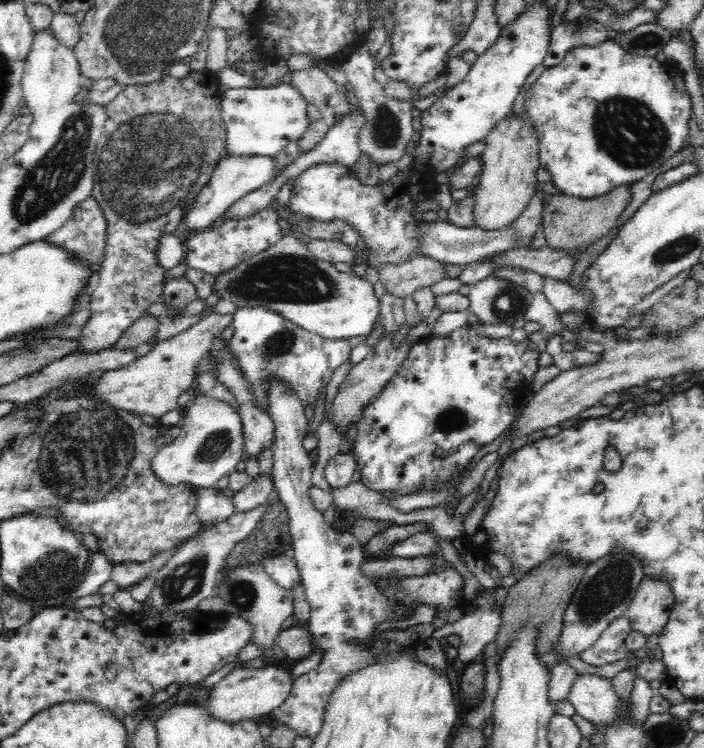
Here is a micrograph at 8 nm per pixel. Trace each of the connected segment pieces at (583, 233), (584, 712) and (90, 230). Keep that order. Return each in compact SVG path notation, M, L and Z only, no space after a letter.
M632 184L618 185L605 195L591 199L573 197L560 191L544 197L542 224L546 245L575 255L584 252L596 240L604 238L616 226L616 220L624 212L626 206L630 204Z
M594 674L577 675L570 687L567 700L574 706L575 713L594 726L617 727L623 713L619 707L619 697L610 681Z
M93 195L84 198L84 202L80 202L72 216L66 220L66 224L62 228L55 230L50 236L46 236L42 241L48 241L74 253L78 259L86 261L88 267L92 269L92 277L90 283L88 284L88 290L82 294L82 297L79 299L79 302L75 304L75 312L80 311L85 308L90 308L90 300L92 300L92 288L96 286L98 282L97 272L99 271L102 257L104 257L104 249L106 246L106 236L105 232L107 230L107 220L105 219L103 210L98 204L98 201L93 197Z

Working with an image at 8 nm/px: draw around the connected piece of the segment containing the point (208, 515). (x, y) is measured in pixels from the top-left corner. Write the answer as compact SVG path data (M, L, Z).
M202 487L196 491L198 500L195 513L204 527L230 518L234 513L233 499L218 494L215 487Z

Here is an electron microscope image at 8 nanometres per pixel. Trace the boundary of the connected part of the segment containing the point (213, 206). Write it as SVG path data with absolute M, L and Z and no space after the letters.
M224 153L216 163L210 180L202 187L192 206L184 214L188 230L197 233L208 229L214 220L223 216L233 202L258 190L258 187L264 186L272 178L274 172L275 157Z

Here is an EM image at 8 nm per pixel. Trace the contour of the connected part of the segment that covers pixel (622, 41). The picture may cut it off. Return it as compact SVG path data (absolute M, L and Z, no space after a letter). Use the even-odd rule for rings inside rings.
M642 23L628 32L610 29L610 39L620 44L628 54L639 57L655 57L670 42L672 33L658 23Z

